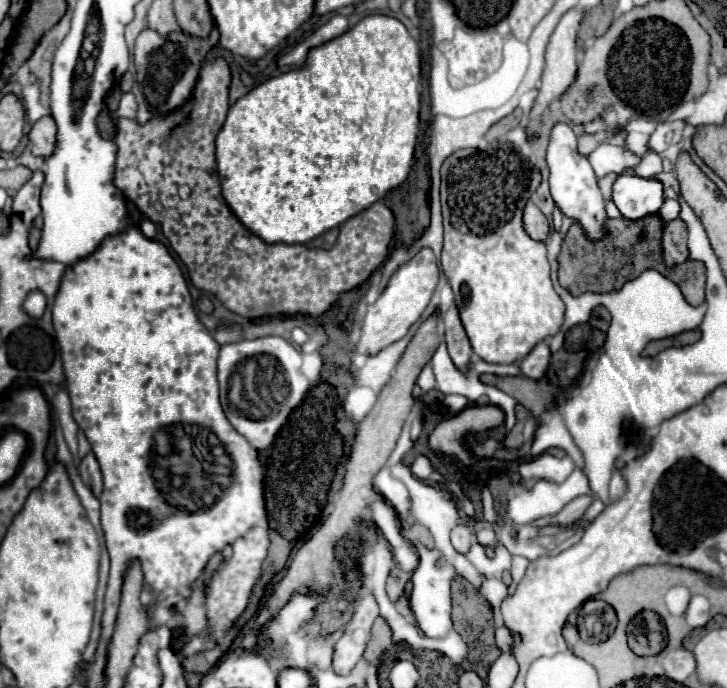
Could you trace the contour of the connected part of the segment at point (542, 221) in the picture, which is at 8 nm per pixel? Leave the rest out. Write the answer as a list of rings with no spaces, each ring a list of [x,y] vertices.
[[[531,200],[523,208],[523,228],[533,240],[543,242],[549,236],[549,222],[543,216],[543,212],[537,206],[533,206]]]

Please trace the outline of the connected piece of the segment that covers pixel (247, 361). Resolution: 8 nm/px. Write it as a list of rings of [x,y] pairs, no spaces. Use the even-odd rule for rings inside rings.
[[[277,336],[223,344],[217,359],[217,377],[227,420],[255,450],[271,446],[275,434],[311,386],[301,372],[301,352]]]

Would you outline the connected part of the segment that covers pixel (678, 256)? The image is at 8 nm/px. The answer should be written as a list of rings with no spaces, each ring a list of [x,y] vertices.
[[[673,220],[663,228],[663,258],[667,266],[683,264],[687,258],[687,228],[681,220]]]

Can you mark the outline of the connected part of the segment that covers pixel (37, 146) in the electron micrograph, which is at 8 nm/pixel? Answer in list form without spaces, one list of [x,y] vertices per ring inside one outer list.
[[[51,114],[43,116],[41,120],[37,120],[31,128],[31,132],[27,134],[29,142],[31,142],[31,152],[35,156],[51,156],[57,144],[57,124],[53,120]]]

